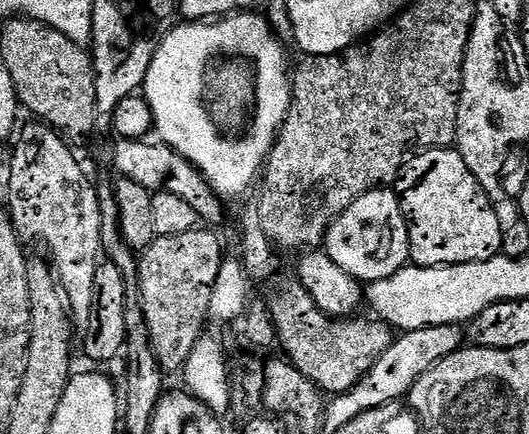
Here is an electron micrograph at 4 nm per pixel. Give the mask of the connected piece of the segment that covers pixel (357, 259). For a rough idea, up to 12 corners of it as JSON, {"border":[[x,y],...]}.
{"border":[[393,189],[360,196],[324,252],[359,283],[410,262]]}

